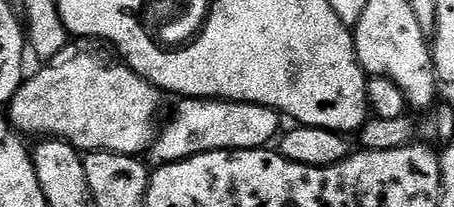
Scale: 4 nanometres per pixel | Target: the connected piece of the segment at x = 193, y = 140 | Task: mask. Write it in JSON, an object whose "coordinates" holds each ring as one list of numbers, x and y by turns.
{"coordinates":[[184,98,176,113,159,129,150,149,151,163,173,164,211,152,245,152,255,148,268,148,281,135,281,113,261,104,247,104,237,100,205,100]]}

